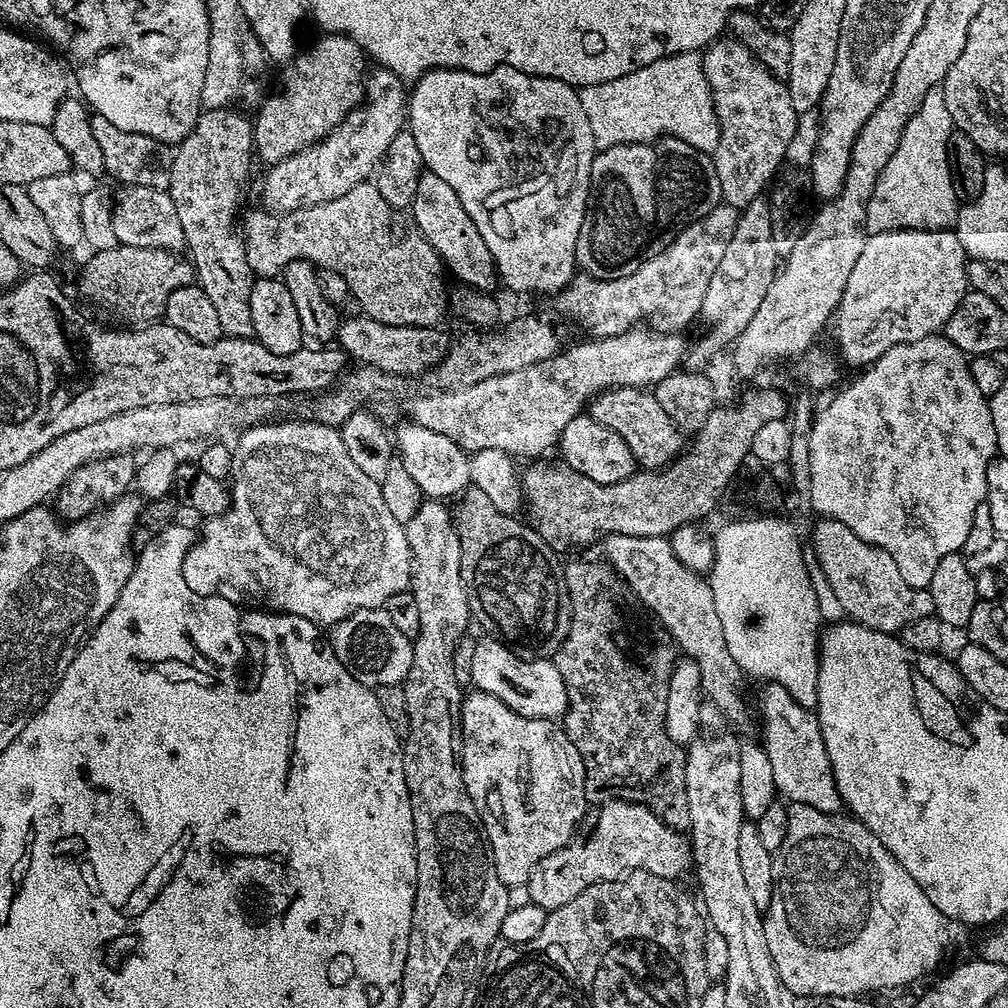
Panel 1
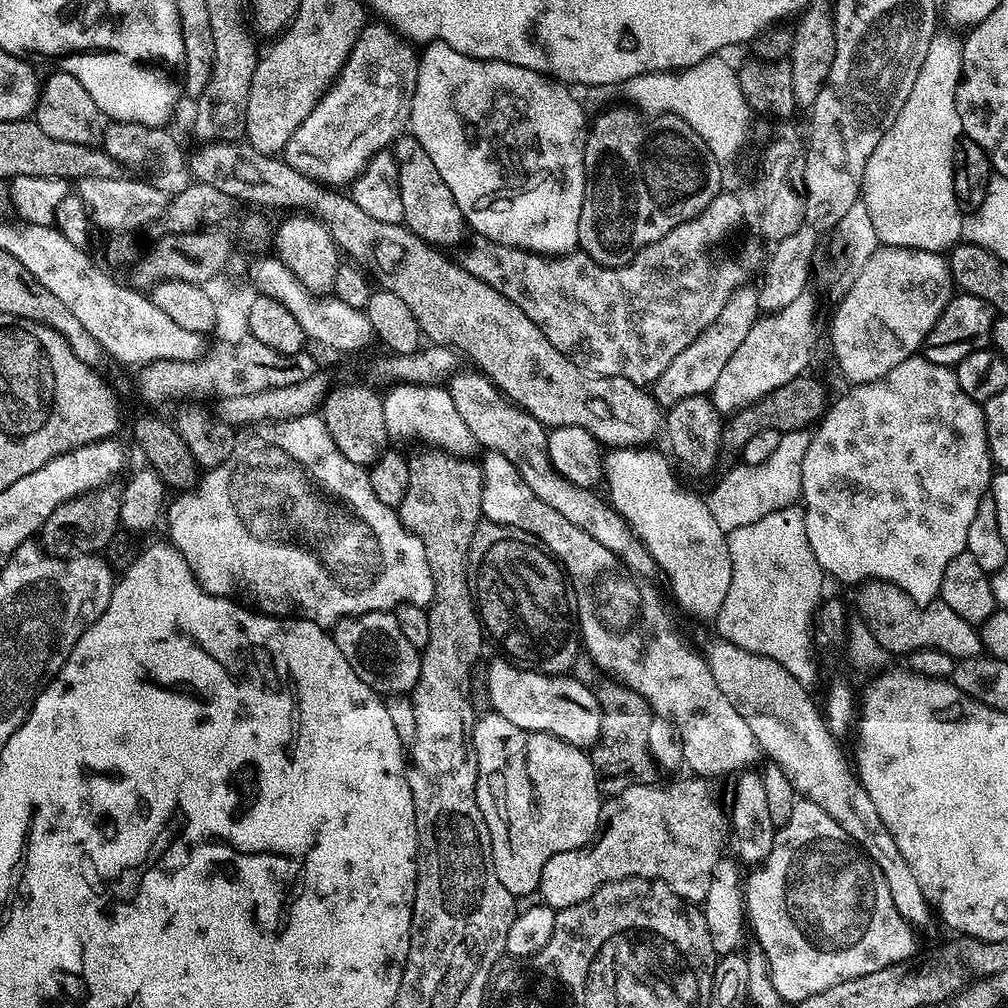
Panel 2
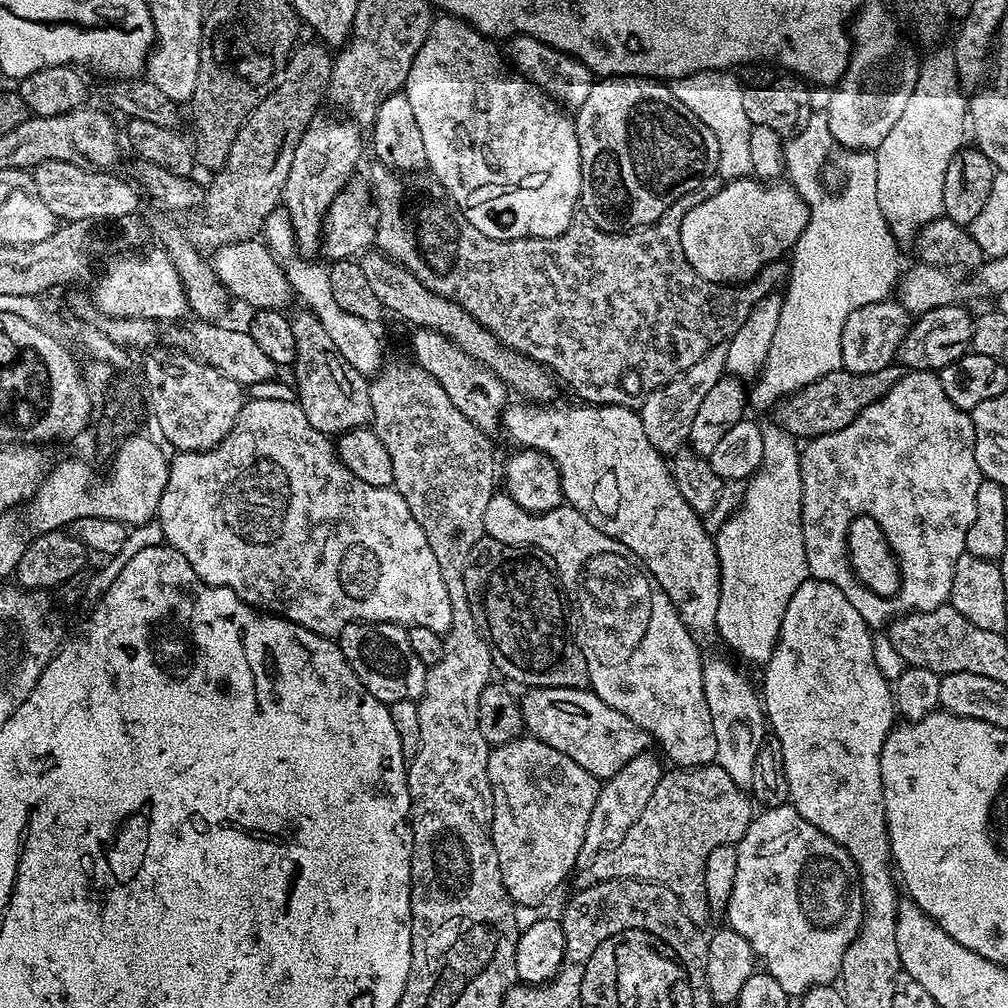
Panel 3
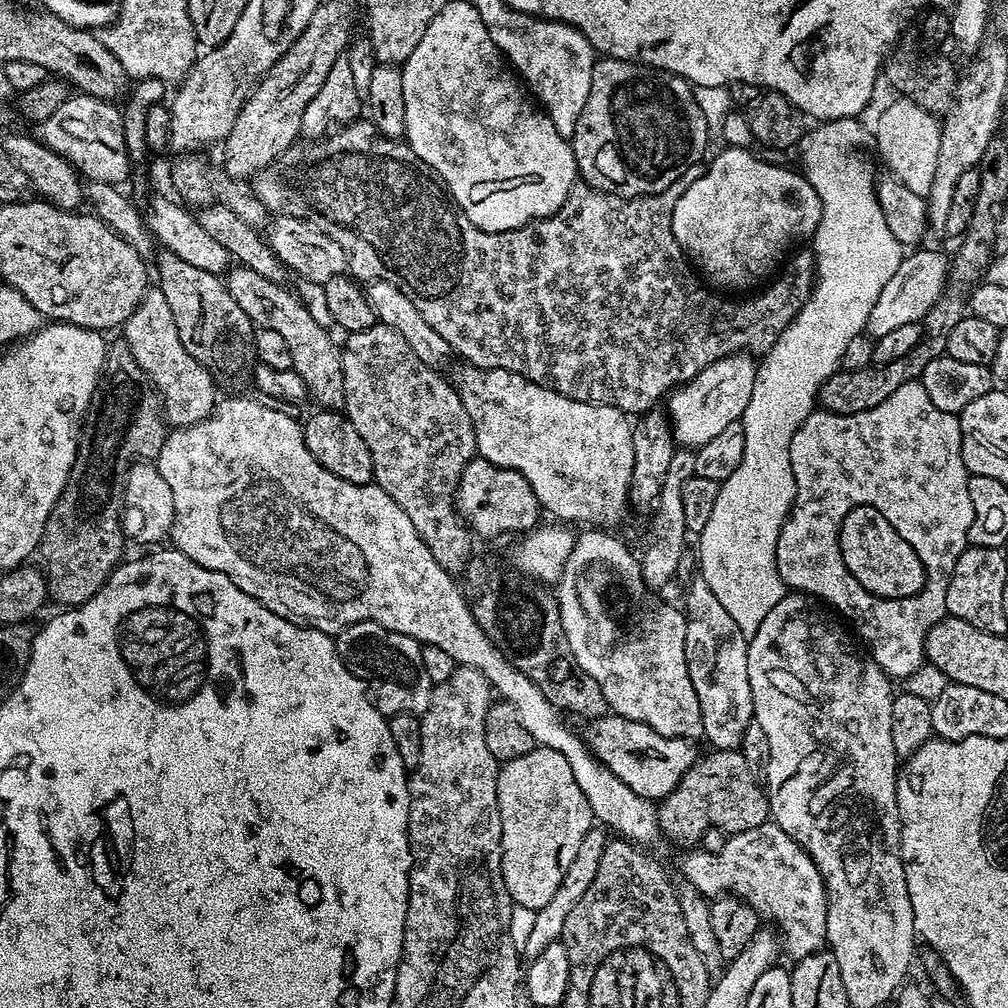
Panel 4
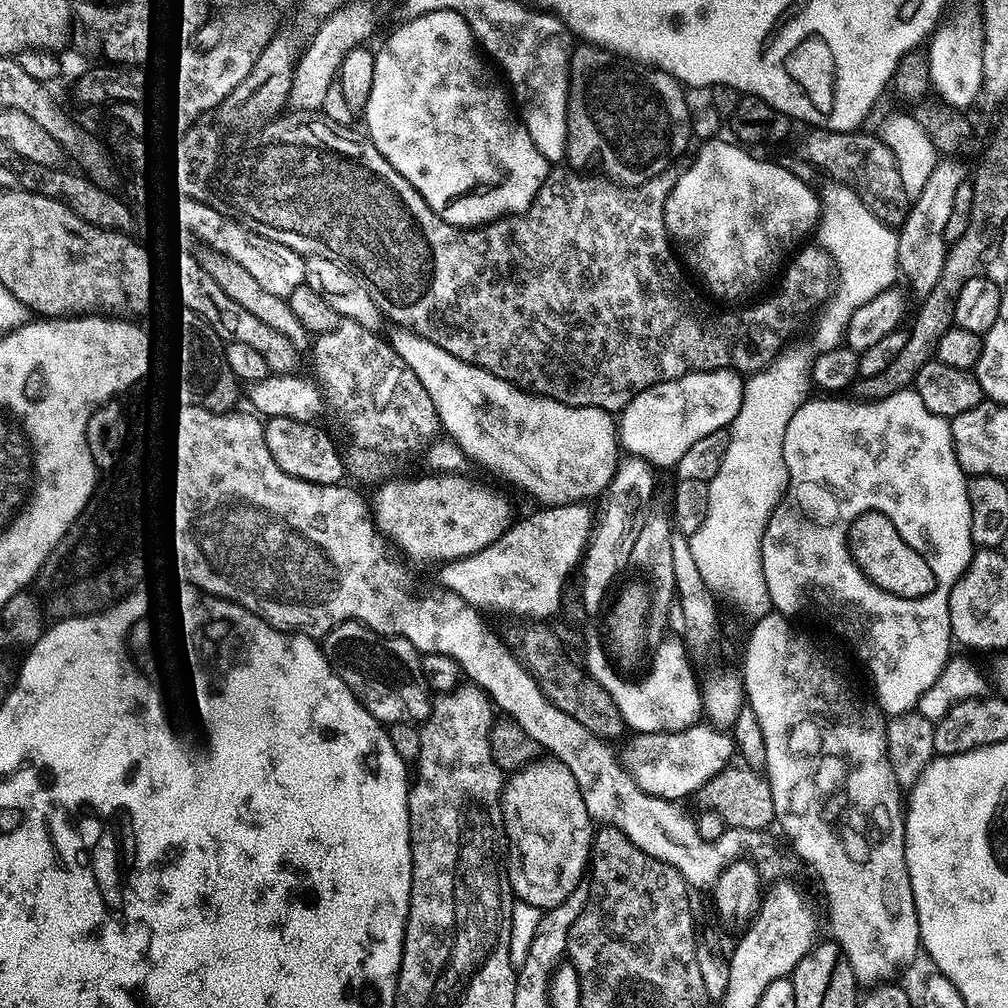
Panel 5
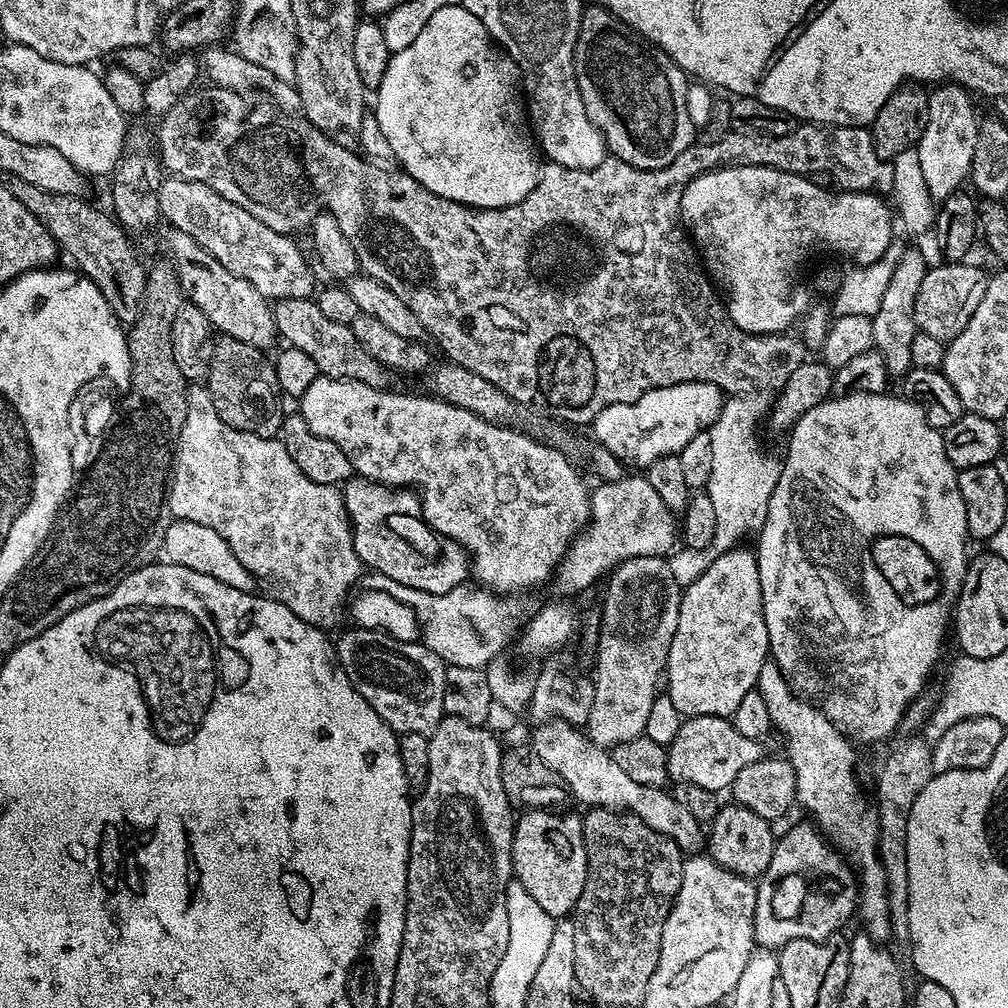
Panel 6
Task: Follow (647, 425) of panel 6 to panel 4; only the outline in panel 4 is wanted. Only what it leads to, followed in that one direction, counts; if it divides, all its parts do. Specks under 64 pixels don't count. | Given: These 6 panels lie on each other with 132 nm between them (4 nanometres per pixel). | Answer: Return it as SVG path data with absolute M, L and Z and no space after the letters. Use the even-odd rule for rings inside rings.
M727 353L718 362L700 371L692 381L675 389L667 401L675 443L684 448L697 448L714 438L719 431L726 430L726 426L737 423L749 405L757 367L749 353Z

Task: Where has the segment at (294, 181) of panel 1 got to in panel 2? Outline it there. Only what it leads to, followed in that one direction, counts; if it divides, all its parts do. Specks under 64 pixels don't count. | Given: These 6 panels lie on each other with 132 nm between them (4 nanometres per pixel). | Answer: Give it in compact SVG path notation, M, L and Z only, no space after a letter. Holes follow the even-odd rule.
M365 23L332 85L321 95L314 110L302 118L302 126L290 134L290 142L286 142L284 147L282 156L287 164L321 185L351 185L368 160L385 151L405 131L408 124L408 116L412 113L414 86L418 82L418 52L411 48L413 45L391 23L382 23L384 24Z

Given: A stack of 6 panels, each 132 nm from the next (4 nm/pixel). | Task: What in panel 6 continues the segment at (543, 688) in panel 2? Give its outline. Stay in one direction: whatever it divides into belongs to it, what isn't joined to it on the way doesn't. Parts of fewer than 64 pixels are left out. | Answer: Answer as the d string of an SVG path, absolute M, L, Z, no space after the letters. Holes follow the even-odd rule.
M690 716L681 723L678 734L667 745L668 753L668 774L673 781L677 780L680 786L692 785L694 787L704 787L708 791L720 794L731 789L734 778L738 778L738 773L750 766L750 762L758 762L762 755L761 741L745 738L738 734L731 719L714 716Z

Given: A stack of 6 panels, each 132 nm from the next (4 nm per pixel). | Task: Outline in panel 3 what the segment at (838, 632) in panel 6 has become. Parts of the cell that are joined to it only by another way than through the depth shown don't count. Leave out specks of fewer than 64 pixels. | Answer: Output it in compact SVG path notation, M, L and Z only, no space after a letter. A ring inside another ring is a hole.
M905 371L900 381L880 400L866 406L850 426L807 441L800 453L800 477L800 524L804 528L808 571L815 579L838 586L838 590L846 594L850 606L862 614L869 629L883 629L893 618L906 612L929 612L949 603L954 566L958 558L965 555L966 530L970 530L970 522L974 522L982 477L974 454L971 415L946 398L946 390L942 390L942 382L935 371ZM859 516L869 516L878 522L896 556L900 567L900 590L895 598L874 594L852 573L848 561L848 531L850 522Z

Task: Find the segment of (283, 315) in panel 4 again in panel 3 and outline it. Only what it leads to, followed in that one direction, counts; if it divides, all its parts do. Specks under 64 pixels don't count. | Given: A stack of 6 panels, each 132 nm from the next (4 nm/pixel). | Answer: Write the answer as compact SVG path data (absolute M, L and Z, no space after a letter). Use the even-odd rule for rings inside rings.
M307 318L296 328L296 388L300 391L298 403L306 414L306 422L314 430L335 438L341 432L363 428L372 419L369 381L357 379L356 392L344 392L346 365L335 350L334 343L315 318Z

